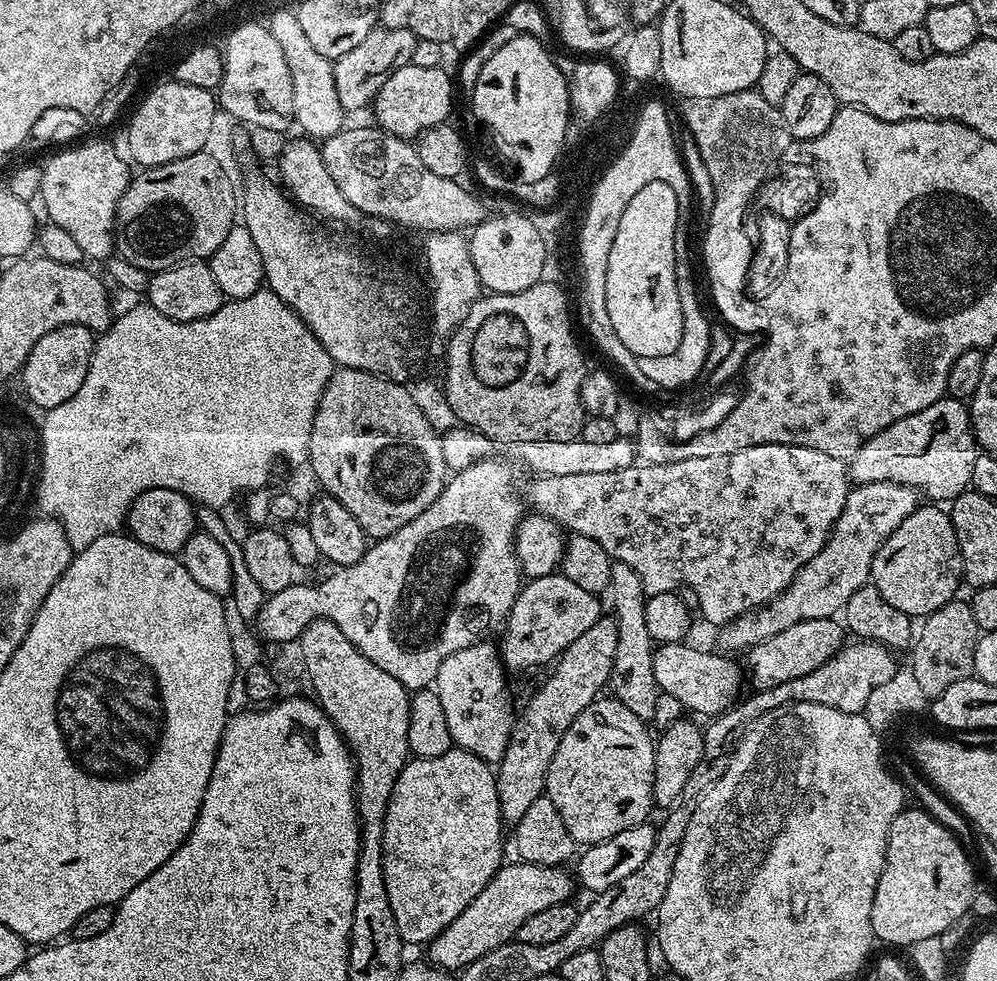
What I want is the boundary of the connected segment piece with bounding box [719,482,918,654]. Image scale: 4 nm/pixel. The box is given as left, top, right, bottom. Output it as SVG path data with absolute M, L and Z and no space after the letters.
M872 482L853 487L822 550L814 554L814 558L810 558L802 570L798 570L790 586L786 586L786 590L769 604L763 604L761 608L723 625L719 629L719 647L728 654L743 653L758 642L766 642L766 638L774 638L774 634L782 634L782 630L794 626L794 622L835 617L843 613L846 602L850 602L850 594L869 583L874 554L878 554L882 542L886 542L886 538L890 538L890 534L894 534L894 530L898 530L898 526L902 526L910 514L914 514L918 507L916 496L917 489L896 482Z

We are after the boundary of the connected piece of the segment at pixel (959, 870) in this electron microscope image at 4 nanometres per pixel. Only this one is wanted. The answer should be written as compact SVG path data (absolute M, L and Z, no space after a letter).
M905 807L894 818L888 835L886 858L882 878L878 878L878 890L874 894L874 906L870 910L872 935L884 944L903 944L909 946L922 938L943 937L951 924L956 924L965 915L969 915L972 897L976 895L976 872L972 869L972 860L960 840L940 820L935 820L928 812L920 808Z

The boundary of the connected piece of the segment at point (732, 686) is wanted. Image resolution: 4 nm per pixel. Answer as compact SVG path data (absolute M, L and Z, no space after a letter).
M688 642L659 645L652 654L657 689L665 696L678 698L689 713L697 712L703 718L722 715L741 699L740 687L746 684L746 676L731 655L716 652L691 648Z

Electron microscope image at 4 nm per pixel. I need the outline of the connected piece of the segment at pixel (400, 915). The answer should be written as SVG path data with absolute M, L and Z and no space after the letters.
M455 746L446 750L446 754L438 754L434 758L417 756L409 759L404 765L402 774L398 774L398 782L394 782L394 790L386 806L386 822L382 830L382 870L386 878L386 898L390 898L390 910L394 910L394 926L398 926L398 934L405 945L427 945L435 936L442 934L442 930L446 930L446 926L450 926L450 922L454 922L454 918L458 918L458 914L462 914L462 910L466 910L466 906L470 906L470 902L474 902L478 894L482 894L486 882L490 882L490 878L500 869L505 859L503 858L504 828L506 821L502 818L498 806L498 786L493 765Z

